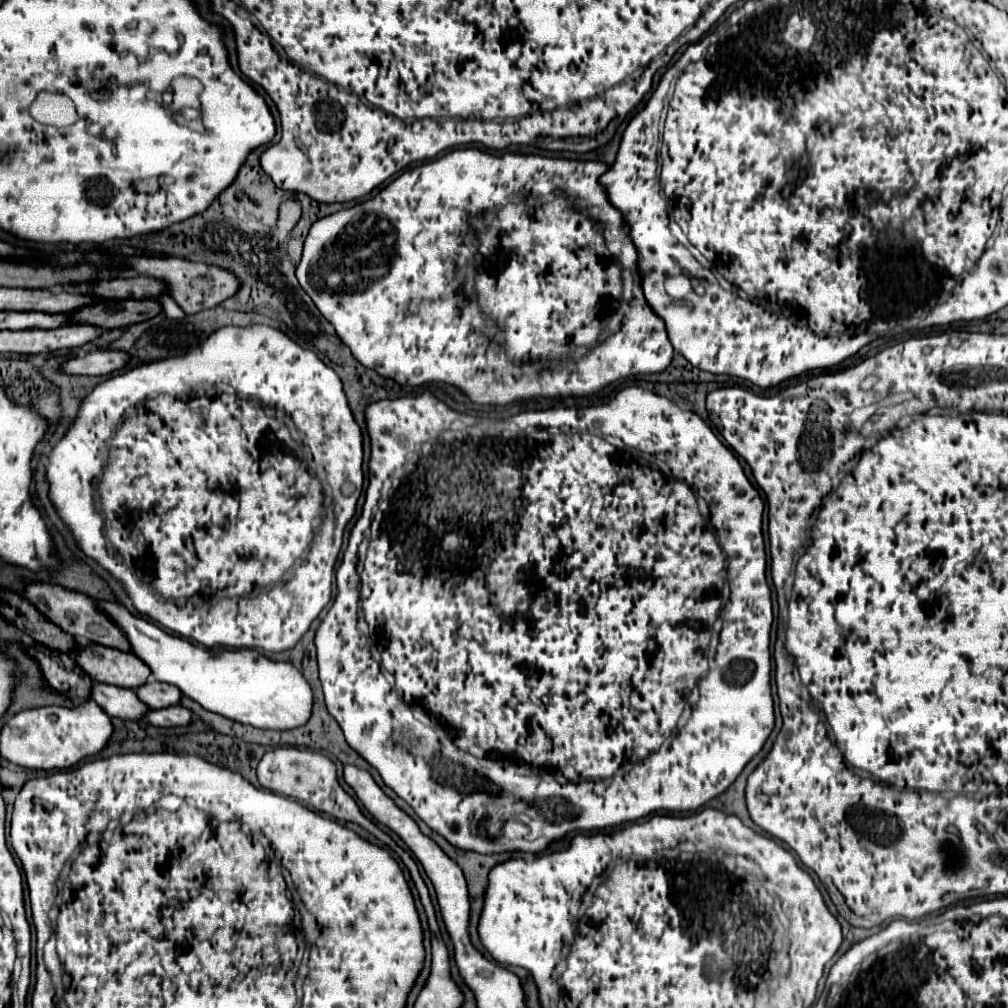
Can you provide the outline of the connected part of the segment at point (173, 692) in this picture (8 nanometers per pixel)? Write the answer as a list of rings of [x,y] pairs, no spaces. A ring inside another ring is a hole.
[[[155,679],[141,685],[135,693],[151,709],[163,709],[163,707],[177,705],[181,699],[181,691],[177,687],[173,687],[169,683],[159,683]]]

